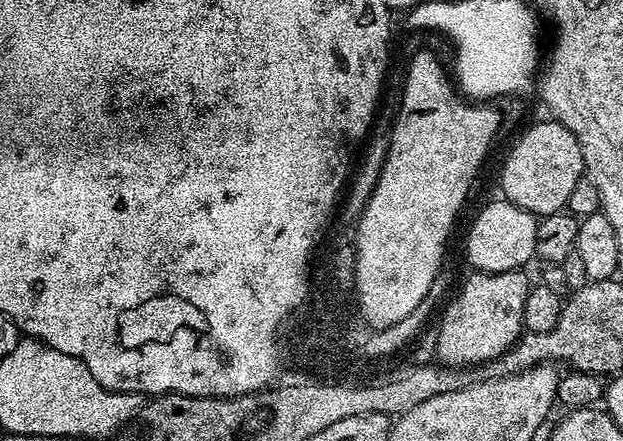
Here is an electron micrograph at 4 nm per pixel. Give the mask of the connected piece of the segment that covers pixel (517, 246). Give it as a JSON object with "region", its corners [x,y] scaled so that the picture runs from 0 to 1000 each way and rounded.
{"region":[[[788,456],[756,501],[750,519],[750,592],[770,619],[838,612],[856,592],[865,503],[857,483],[830,469],[820,456]]]}

